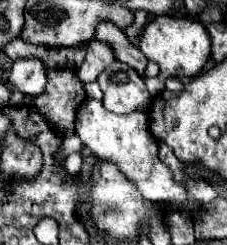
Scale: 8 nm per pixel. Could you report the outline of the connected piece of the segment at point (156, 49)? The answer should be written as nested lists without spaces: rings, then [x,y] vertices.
[[[161,16],[161,18],[155,18],[153,22],[147,24],[145,34],[141,36],[139,48],[149,60],[157,62],[161,68],[159,76],[149,80],[149,94],[155,98],[155,94],[159,94],[165,88],[167,78],[171,78],[171,76],[193,78],[203,70],[203,66],[211,54],[211,36],[209,36],[207,28],[193,18]]]

